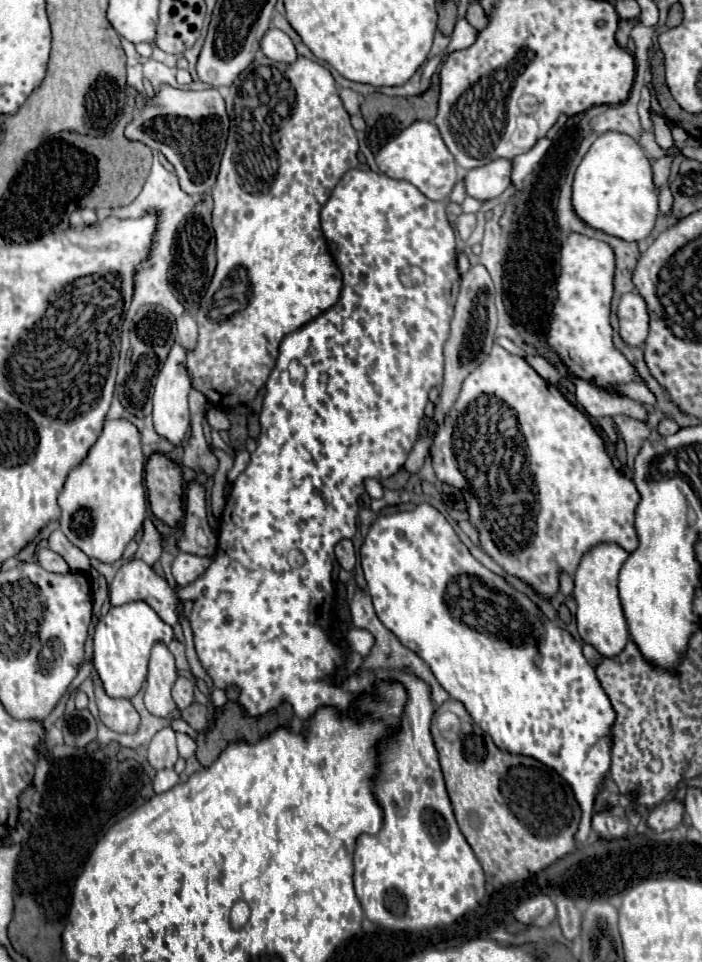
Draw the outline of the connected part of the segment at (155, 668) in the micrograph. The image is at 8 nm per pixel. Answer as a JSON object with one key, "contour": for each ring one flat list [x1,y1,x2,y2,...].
{"contour":[[155,643,151,649,147,691,145,691,145,707,153,715,173,717,173,719,181,715,171,697,171,687,175,679,177,679,177,667,173,653,165,643]]}

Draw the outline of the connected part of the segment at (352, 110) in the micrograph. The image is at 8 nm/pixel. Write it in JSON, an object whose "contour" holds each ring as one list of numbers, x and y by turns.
{"contour":[[339,89,339,97,341,97,349,115,359,113,359,95,353,89]]}

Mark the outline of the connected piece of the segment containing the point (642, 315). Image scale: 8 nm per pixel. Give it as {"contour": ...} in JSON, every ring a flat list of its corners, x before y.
{"contour":[[635,291,623,295,617,307,617,317,621,339,629,347,641,347,641,343,647,339,649,329,649,315,641,295,637,295]]}

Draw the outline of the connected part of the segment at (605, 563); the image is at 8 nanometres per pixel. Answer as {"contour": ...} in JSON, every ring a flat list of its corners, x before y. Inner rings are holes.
{"contour":[[599,543,581,557,581,563,575,573,573,597,577,603,579,635,585,643,595,647,605,657,613,657,619,651,623,651,623,647,629,641,629,631,627,631,621,601,619,601,619,589,617,589,617,575,627,555,629,553,617,543]]}

